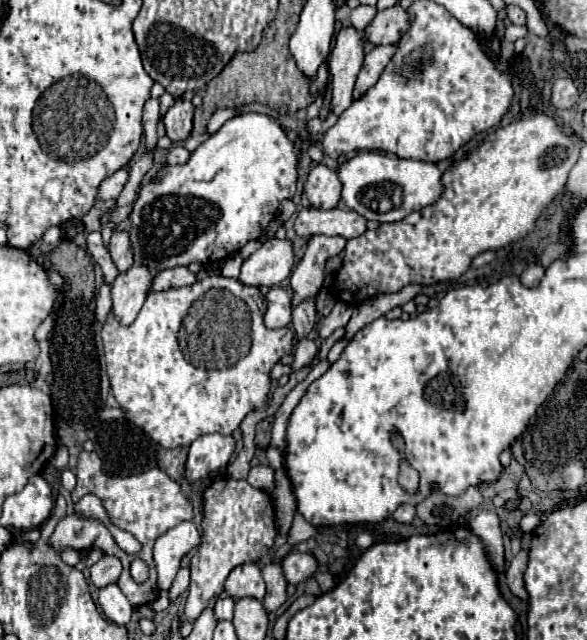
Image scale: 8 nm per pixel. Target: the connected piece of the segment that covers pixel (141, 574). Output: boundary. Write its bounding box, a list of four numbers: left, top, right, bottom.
[130,559,148,583]

